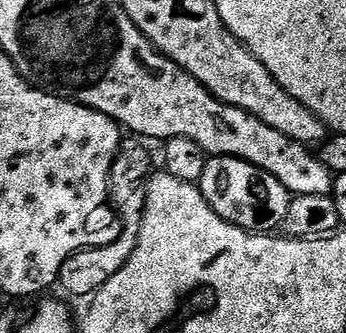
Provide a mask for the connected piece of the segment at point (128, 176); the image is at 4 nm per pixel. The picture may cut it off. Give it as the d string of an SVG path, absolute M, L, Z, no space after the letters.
M123 137L122 145L110 169L108 199L109 205L113 206L114 211L118 213L118 219L122 221L122 231L120 236L116 236L116 240L112 240L112 244L95 246L89 250L78 250L68 260L64 260L64 268L60 268L58 277L58 286L64 293L71 294L74 298L89 299L100 288L104 288L104 284L108 284L108 280L112 280L112 276L116 276L116 272L124 268L128 256L132 256L142 227L146 183L149 182L152 173L150 154L146 151L146 146L147 143L137 137Z

